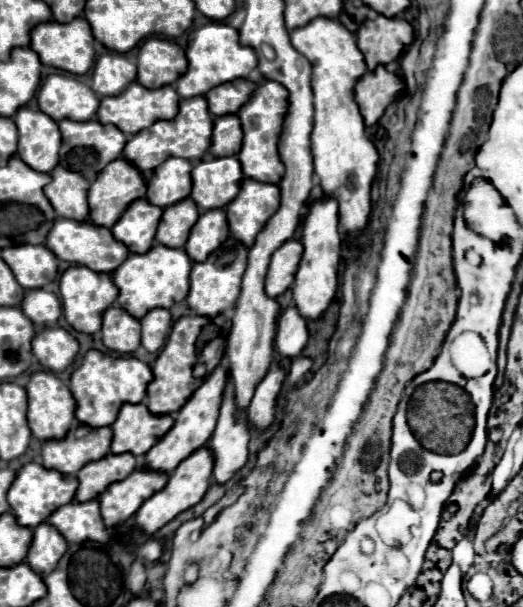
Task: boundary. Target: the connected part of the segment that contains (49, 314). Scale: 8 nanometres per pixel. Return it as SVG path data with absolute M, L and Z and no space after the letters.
M28 290L22 302L24 314L40 328L52 328L56 326L60 314L62 314L62 304L54 292L48 290Z

